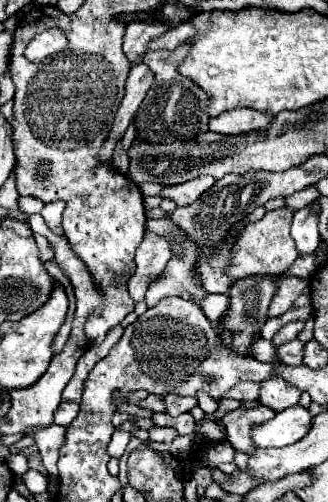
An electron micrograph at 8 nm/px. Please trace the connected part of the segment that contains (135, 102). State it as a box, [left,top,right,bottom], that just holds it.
[99,64,153,162]

